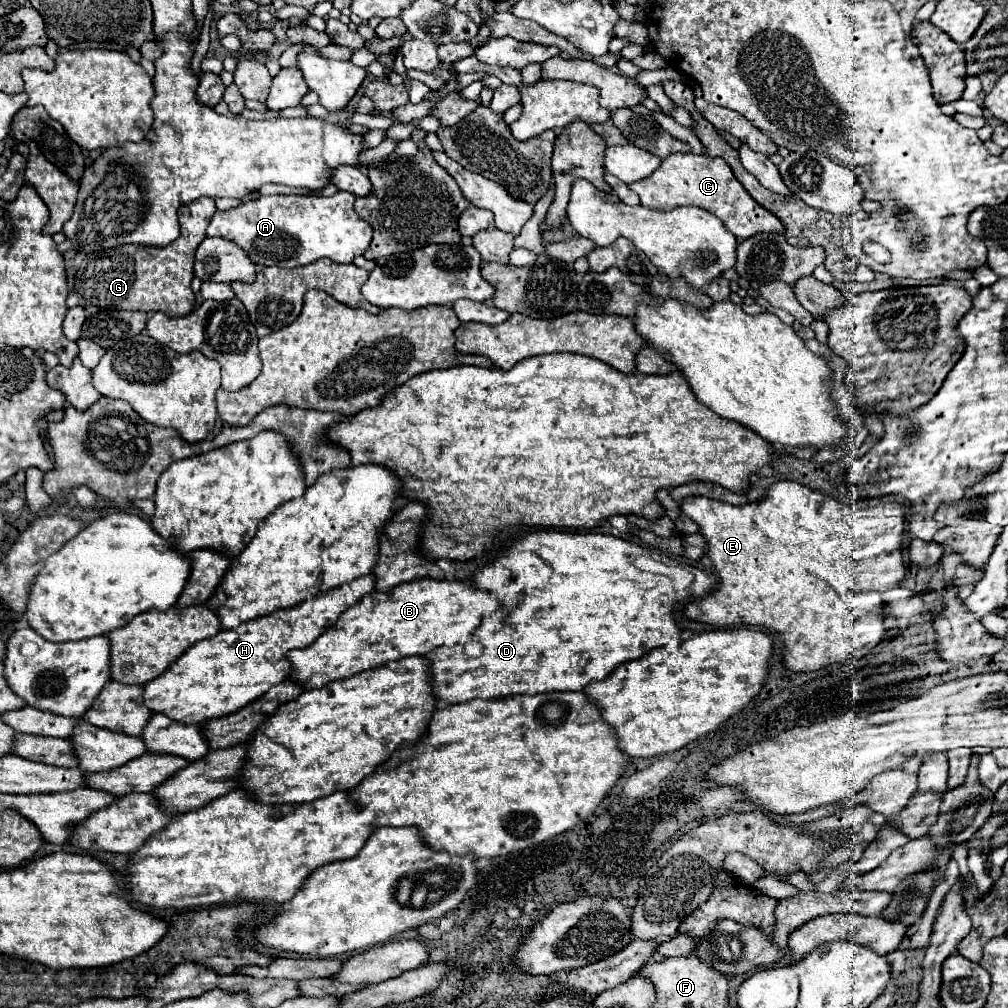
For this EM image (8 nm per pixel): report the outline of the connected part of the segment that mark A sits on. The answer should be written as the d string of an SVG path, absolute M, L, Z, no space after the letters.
M338 191L332 197L258 197L230 211L216 211L208 225L208 235L234 241L260 267L302 267L324 257L338 263L352 263L372 241L372 227L356 213L354 199L356 197L346 191Z

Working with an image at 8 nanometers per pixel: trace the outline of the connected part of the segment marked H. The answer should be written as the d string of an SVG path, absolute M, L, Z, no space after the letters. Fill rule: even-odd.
M374 575L358 577L292 609L278 609L266 617L246 621L238 629L226 629L206 641L194 643L160 677L144 685L140 703L154 713L164 713L186 725L198 725L246 707L288 677L290 667L284 661L288 651L314 643L350 605L374 591L374 581Z

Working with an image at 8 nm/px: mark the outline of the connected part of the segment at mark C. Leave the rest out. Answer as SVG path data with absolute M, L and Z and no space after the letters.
M674 153L668 155L656 173L646 177L644 181L636 181L628 185L634 193L638 193L640 203L648 209L656 211L670 211L682 205L700 207L704 211L710 211L718 219L722 219L724 227L738 237L738 241L748 239L756 233L782 233L784 225L778 217L774 217L770 211L760 207L748 191L740 185L740 181L734 177L732 169L724 159L720 157L706 157L706 155L694 155L694 153Z

